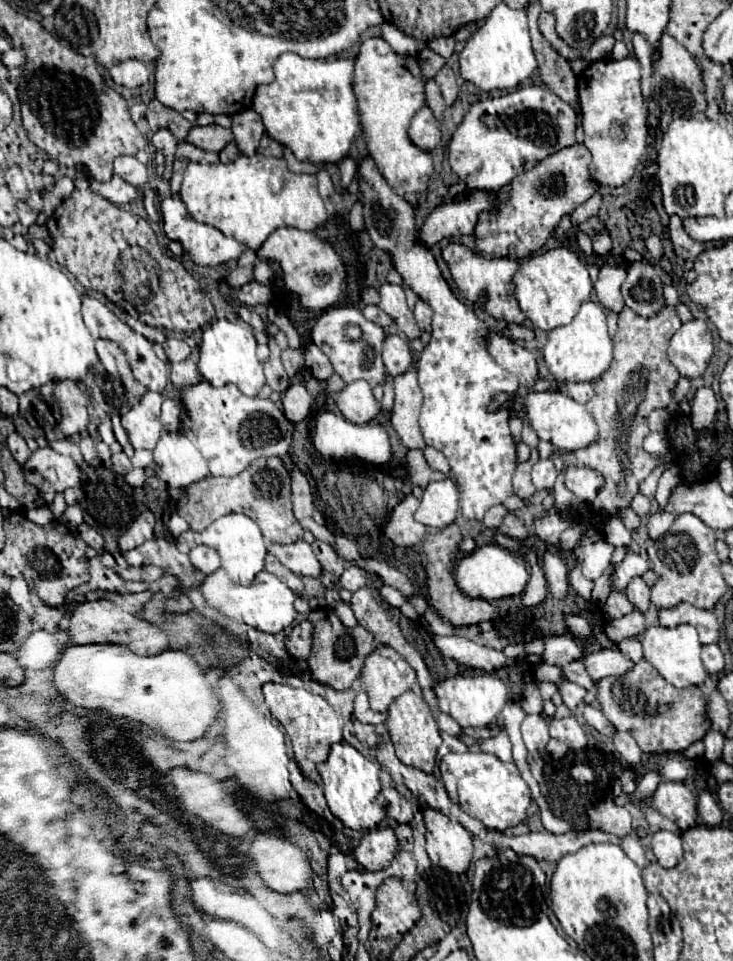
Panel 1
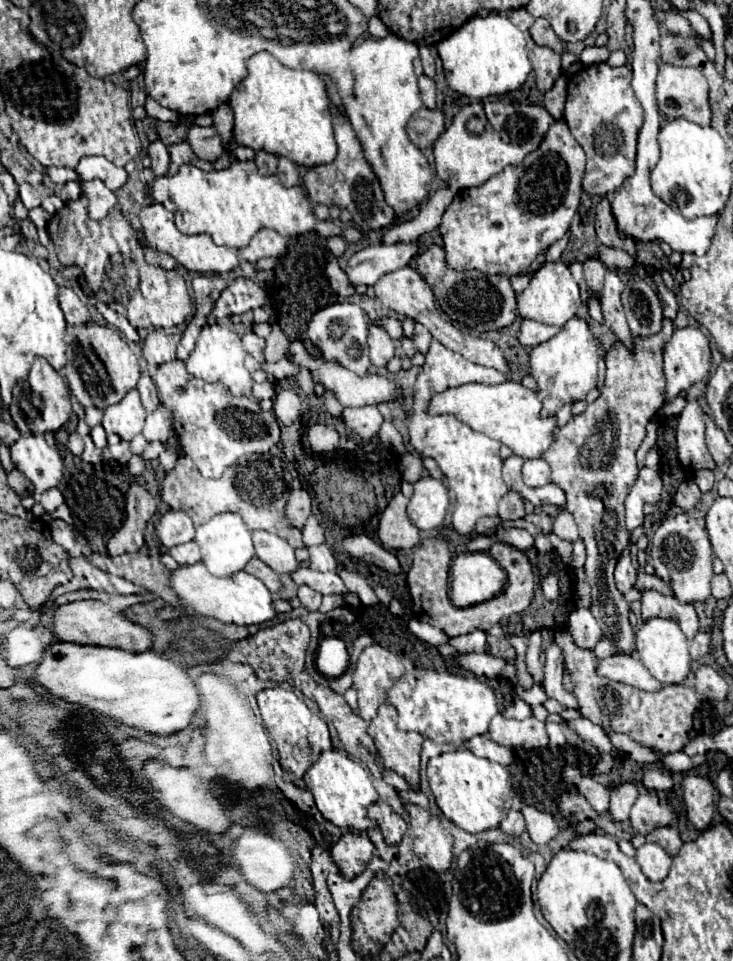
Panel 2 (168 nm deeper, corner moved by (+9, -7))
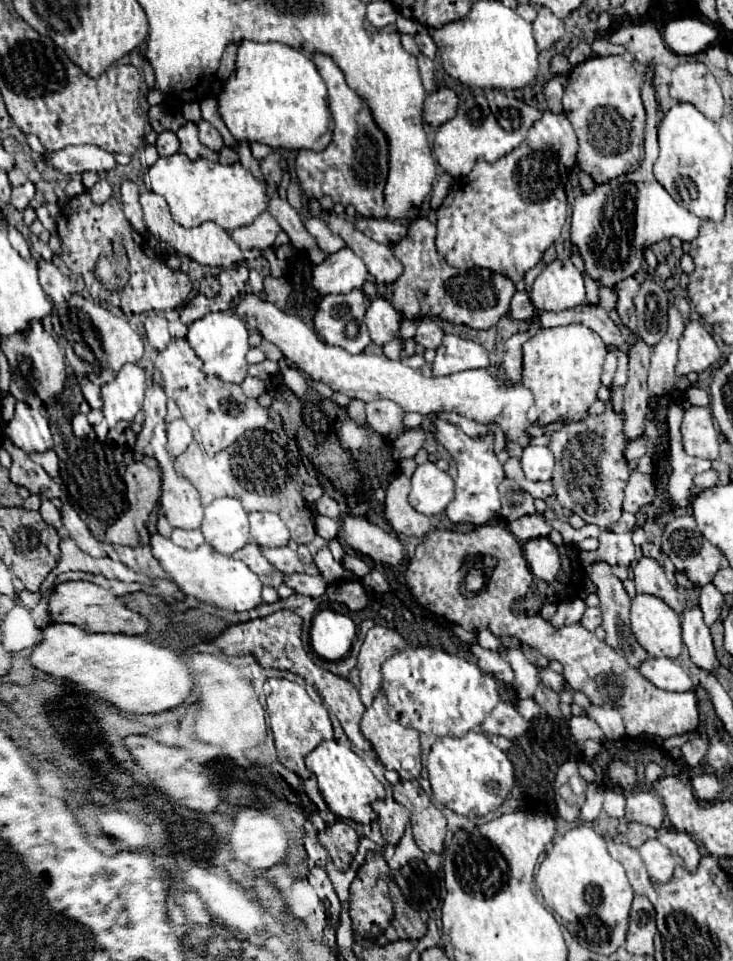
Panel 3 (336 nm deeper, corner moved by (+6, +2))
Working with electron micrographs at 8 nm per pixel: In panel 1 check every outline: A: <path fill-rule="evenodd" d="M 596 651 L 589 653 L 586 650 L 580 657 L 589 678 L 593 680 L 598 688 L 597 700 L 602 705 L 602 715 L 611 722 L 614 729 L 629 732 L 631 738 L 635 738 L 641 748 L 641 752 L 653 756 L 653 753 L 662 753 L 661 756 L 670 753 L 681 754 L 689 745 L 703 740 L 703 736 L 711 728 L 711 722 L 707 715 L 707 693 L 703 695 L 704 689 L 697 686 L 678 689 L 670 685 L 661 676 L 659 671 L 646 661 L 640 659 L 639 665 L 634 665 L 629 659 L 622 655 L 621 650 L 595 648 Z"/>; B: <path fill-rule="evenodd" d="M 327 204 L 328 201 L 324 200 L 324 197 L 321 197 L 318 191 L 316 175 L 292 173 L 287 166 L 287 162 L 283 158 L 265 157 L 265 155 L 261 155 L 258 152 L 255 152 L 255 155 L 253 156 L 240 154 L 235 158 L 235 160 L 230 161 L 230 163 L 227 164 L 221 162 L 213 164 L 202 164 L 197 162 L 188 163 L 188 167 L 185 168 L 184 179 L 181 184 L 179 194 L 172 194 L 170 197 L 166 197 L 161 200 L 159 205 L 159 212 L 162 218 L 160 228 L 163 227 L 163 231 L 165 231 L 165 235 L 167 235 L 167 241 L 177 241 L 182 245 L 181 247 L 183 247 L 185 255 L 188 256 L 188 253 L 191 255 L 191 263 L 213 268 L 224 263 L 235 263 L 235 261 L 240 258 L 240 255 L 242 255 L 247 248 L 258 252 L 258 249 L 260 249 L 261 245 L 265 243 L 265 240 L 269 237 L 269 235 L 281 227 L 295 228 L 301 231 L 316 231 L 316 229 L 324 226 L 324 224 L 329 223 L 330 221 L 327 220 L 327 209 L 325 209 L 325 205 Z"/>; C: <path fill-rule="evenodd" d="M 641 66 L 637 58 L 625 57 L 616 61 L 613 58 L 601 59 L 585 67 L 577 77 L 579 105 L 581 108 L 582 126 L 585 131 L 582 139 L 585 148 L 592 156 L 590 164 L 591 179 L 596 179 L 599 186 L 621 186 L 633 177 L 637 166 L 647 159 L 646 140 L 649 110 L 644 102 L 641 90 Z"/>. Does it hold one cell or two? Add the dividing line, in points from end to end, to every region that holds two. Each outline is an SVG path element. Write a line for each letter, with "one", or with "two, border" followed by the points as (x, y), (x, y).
A: two, border (635, 665), (625, 673), (604, 676), (595, 682)
B: two, border (178, 194), (187, 211), (196, 220), (218, 228), (246, 248)
C: one

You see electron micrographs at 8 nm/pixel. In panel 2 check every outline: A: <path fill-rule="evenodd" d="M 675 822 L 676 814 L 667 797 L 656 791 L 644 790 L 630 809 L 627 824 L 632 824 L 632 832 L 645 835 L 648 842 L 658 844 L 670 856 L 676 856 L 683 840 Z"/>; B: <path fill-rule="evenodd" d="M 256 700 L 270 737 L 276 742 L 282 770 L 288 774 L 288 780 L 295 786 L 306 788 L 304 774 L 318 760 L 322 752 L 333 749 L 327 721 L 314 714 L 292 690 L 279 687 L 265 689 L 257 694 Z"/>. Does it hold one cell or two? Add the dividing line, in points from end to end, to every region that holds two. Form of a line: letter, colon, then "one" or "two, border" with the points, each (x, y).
A: two, border (673, 825), (658, 827), (645, 835)
B: one

